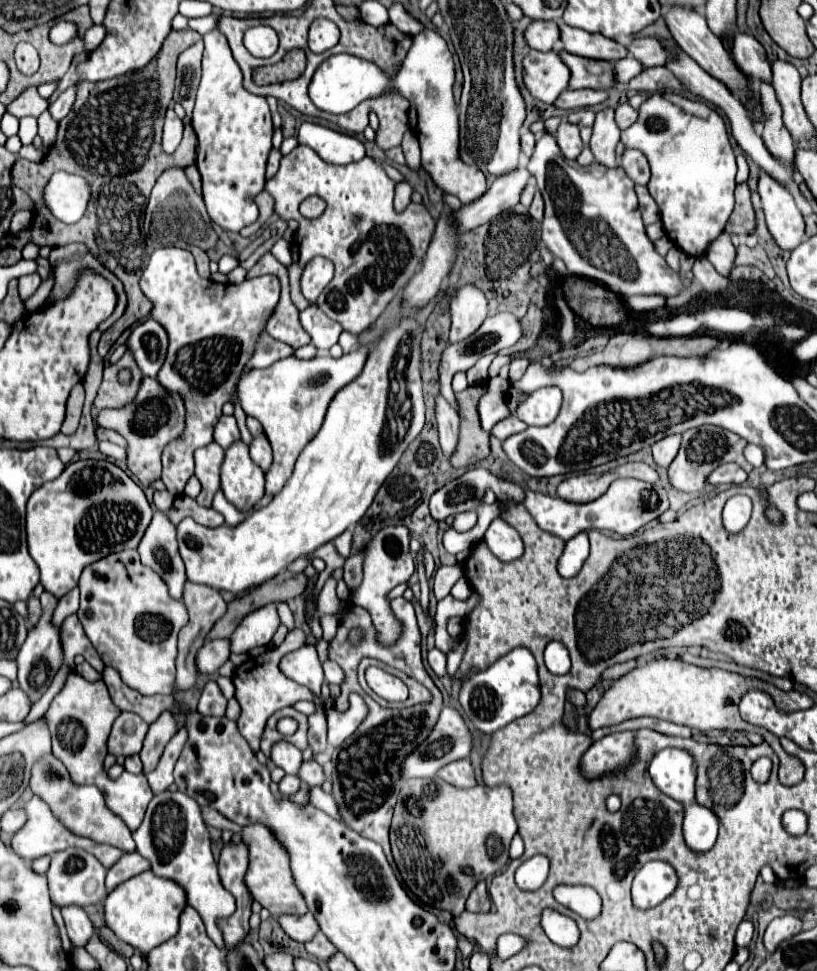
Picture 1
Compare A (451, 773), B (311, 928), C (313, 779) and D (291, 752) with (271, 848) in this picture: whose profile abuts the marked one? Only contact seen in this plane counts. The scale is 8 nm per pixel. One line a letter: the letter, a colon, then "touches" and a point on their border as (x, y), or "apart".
A: apart
B: touches (292, 913)
C: apart
D: apart

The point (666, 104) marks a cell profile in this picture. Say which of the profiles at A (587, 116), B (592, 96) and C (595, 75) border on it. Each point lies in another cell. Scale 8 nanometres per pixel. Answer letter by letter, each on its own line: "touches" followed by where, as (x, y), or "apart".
A: apart
B: apart
C: apart

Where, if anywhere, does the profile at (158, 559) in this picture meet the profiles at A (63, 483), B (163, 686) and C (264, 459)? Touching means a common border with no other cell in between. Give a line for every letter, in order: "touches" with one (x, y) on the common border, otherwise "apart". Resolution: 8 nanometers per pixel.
A: touches (145, 529)
B: touches (158, 575)
C: apart

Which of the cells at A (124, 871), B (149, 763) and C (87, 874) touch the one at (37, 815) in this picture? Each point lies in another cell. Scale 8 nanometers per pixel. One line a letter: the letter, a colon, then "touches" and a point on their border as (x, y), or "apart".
A: touches (115, 861)
B: apart
C: touches (82, 849)

